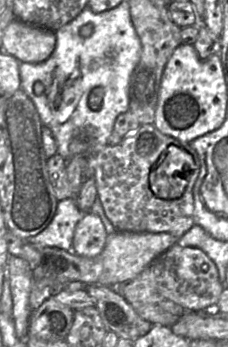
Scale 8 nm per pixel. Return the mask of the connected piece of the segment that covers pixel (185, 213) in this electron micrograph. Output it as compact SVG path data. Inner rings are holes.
M142 124L123 137L120 143L107 144L96 155L85 156L90 158L92 176L104 213L117 231L167 232L179 238L195 224L193 186L199 174L200 161L190 144L163 134L154 124ZM169 145L178 146L188 152L193 158L193 166L182 195L176 199L165 200L152 193L148 178L152 166Z

